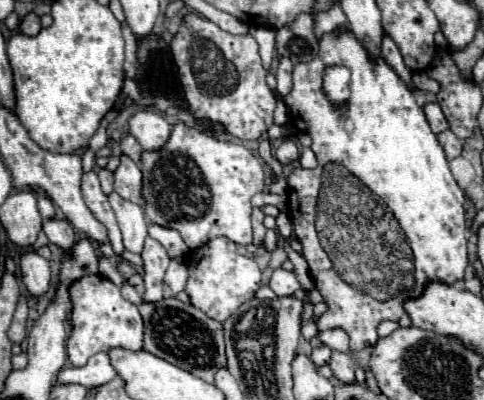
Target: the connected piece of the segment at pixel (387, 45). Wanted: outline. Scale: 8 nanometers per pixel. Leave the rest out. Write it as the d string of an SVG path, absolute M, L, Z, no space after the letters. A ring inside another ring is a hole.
M384 35L382 37L382 57L386 59L386 63L400 75L400 79L404 79L408 85L410 85L410 69L404 65L402 61L402 55L396 47L396 43L390 39L390 35Z

